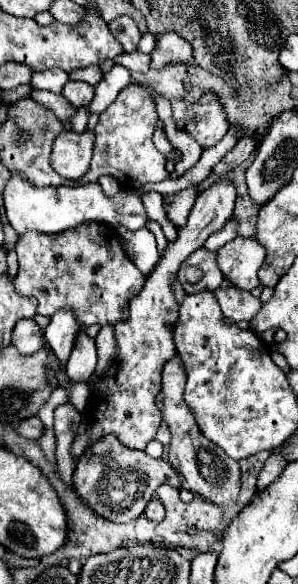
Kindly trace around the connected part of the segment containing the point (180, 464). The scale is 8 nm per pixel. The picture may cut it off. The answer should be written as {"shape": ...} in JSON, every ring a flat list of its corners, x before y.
{"shape":[[175,355,163,365,161,373,161,393,163,393,163,421,169,425,171,443,169,443,169,461,173,469,189,483,193,491,203,495,205,499,219,503,219,505,233,505,239,487,241,487,241,473,239,463,231,457,223,455,223,449,215,447,197,427,191,411,183,403,183,385,185,385,185,369,181,365,181,357]]}

